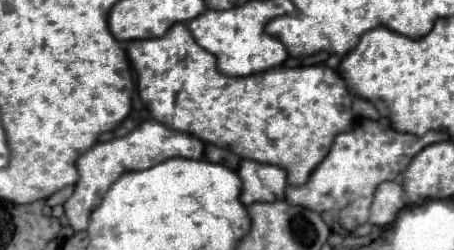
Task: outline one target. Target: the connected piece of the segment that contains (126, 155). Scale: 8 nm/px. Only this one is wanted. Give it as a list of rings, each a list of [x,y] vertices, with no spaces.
[[[147,120],[143,124],[139,124],[131,134],[123,136],[123,138],[115,138],[109,142],[97,142],[91,150],[87,150],[83,156],[79,156],[79,160],[75,162],[77,172],[79,172],[79,180],[75,184],[75,190],[71,194],[71,198],[63,204],[65,206],[65,216],[69,218],[69,224],[75,232],[85,230],[87,222],[89,222],[89,214],[93,208],[99,206],[99,200],[103,200],[107,188],[123,174],[123,172],[131,172],[131,170],[147,170],[163,160],[169,158],[201,158],[203,156],[203,148],[205,144],[185,132],[175,132],[155,120]]]

